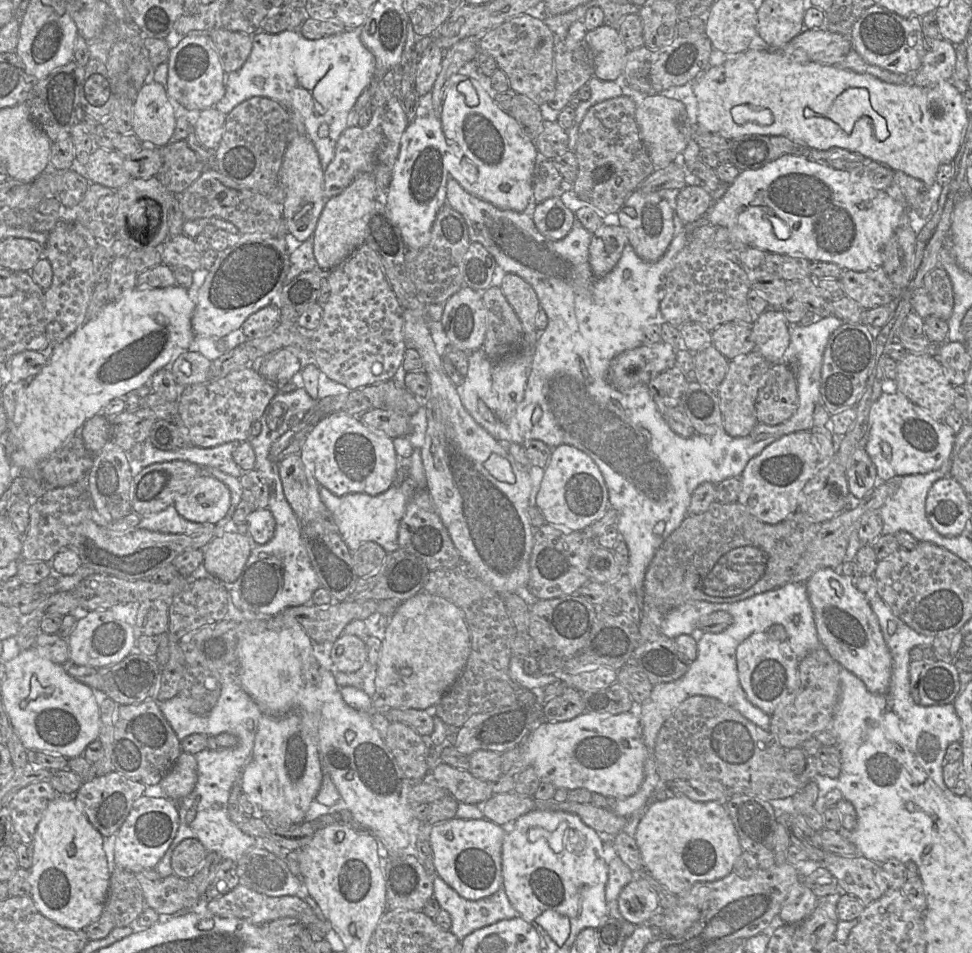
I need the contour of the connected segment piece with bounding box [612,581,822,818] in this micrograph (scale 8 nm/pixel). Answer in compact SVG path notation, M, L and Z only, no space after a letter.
M792 581L779 588L733 603L688 600L672 608L665 615L660 628L661 633L672 639L682 634L692 634L702 620L718 610L727 611L732 616L731 624L718 633L704 632L700 639L697 640L697 657L689 664L687 672L677 680L655 685L649 698L634 709L641 722L643 740L647 752L644 779L636 793L616 801L612 810L619 816L630 818L651 804L649 800L655 790L659 790L659 776L656 771L654 757L656 739L664 723L687 698L695 695L716 698L737 710L760 728L770 730L770 716L747 699L739 682L736 650L745 639L753 633L765 632L772 625L780 624L786 630L790 647L798 659L798 664L808 653L822 645L816 630L813 609L806 585L802 582Z

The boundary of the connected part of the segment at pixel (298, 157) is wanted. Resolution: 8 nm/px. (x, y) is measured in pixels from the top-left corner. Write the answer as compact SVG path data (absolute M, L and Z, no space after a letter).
M292 126L292 139L284 154L279 172L279 183L284 190L283 218L286 220L289 231L301 243L314 235L319 217L325 206L324 197L324 170L315 145L306 134L294 134Z

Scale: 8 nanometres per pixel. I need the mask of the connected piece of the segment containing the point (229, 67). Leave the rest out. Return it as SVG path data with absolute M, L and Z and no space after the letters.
M217 27L208 33L226 74L240 69L252 48L252 35Z

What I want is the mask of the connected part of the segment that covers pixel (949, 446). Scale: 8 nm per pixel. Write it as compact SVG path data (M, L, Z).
M883 392L872 405L864 448L877 469L879 482L939 469L952 454L955 433L902 393Z

